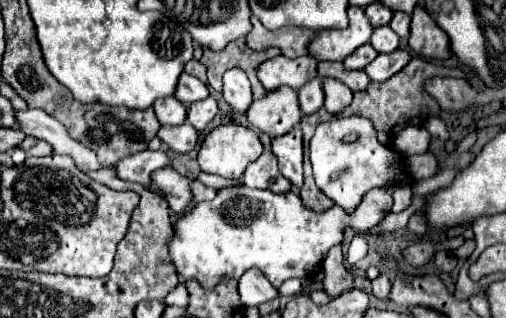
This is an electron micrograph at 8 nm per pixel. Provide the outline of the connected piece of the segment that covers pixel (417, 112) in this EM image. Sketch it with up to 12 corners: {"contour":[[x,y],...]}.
{"contour":[[413,57],[383,83],[355,91],[339,115],[397,137],[439,113],[423,81],[463,71]]}

